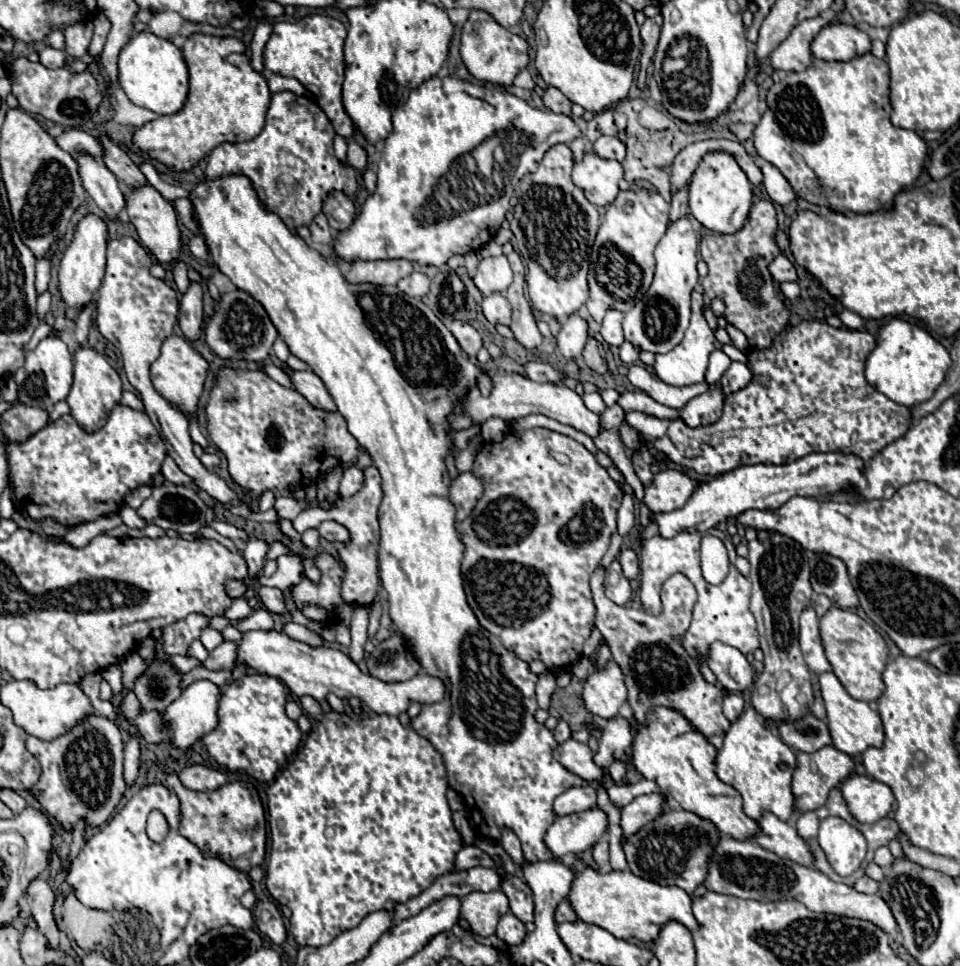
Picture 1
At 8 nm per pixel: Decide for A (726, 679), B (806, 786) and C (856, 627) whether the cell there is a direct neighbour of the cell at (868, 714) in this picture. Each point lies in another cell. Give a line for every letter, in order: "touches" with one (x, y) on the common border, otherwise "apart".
A: apart
B: touches (842, 751)
C: touches (847, 691)

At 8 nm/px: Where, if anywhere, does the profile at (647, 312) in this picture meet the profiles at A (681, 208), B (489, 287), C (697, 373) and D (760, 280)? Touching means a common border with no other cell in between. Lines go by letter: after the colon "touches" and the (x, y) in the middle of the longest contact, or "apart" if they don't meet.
A: touches (679, 217)
B: apart
C: touches (685, 329)
D: touches (698, 246)

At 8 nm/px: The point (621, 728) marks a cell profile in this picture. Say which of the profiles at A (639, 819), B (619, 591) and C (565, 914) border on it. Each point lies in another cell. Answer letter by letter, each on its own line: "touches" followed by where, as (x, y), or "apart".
A: apart
B: apart
C: apart

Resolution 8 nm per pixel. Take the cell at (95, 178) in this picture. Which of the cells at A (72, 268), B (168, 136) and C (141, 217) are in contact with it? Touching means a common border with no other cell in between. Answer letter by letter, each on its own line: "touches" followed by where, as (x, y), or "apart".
A: touches (102, 213)
B: apart
C: touches (124, 197)

